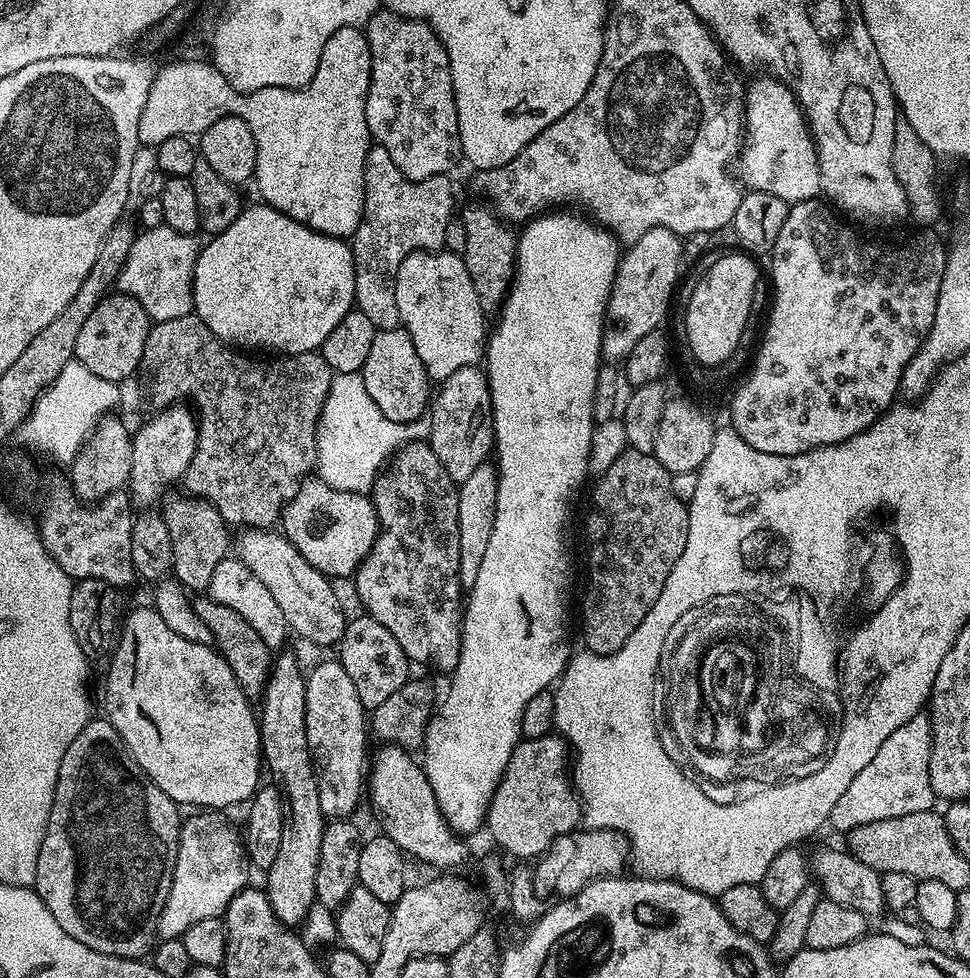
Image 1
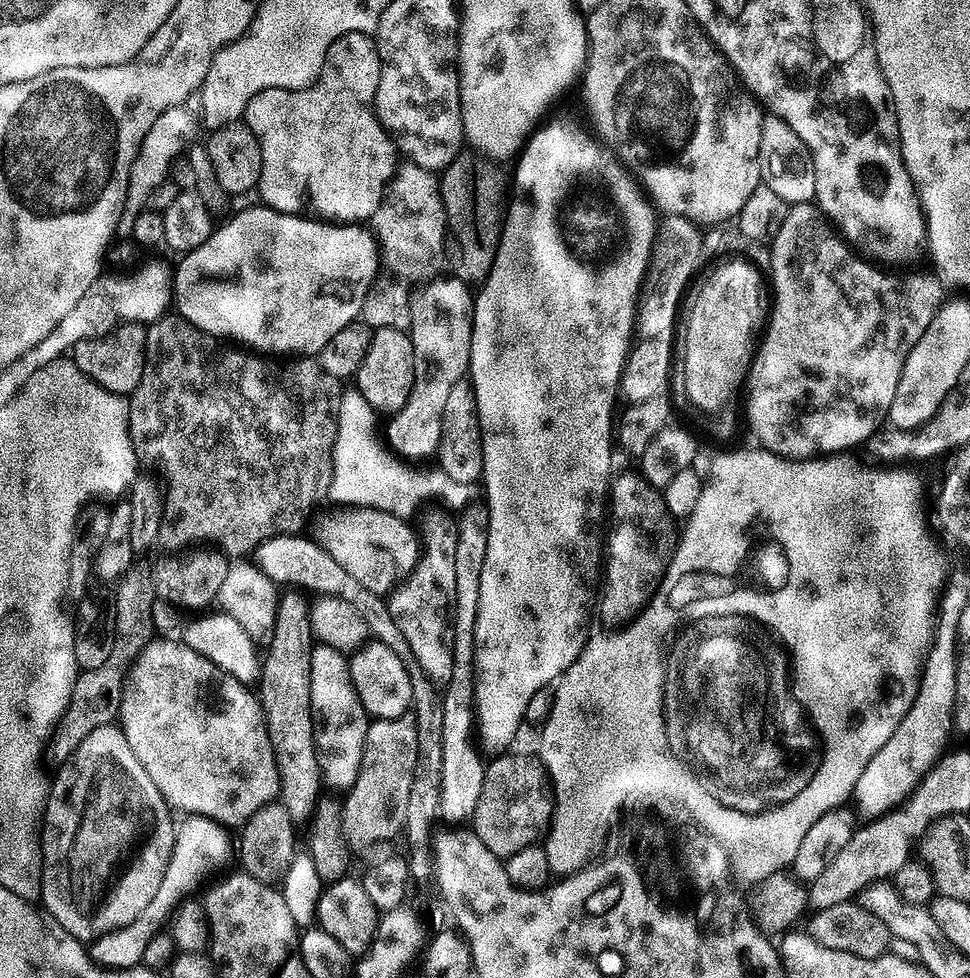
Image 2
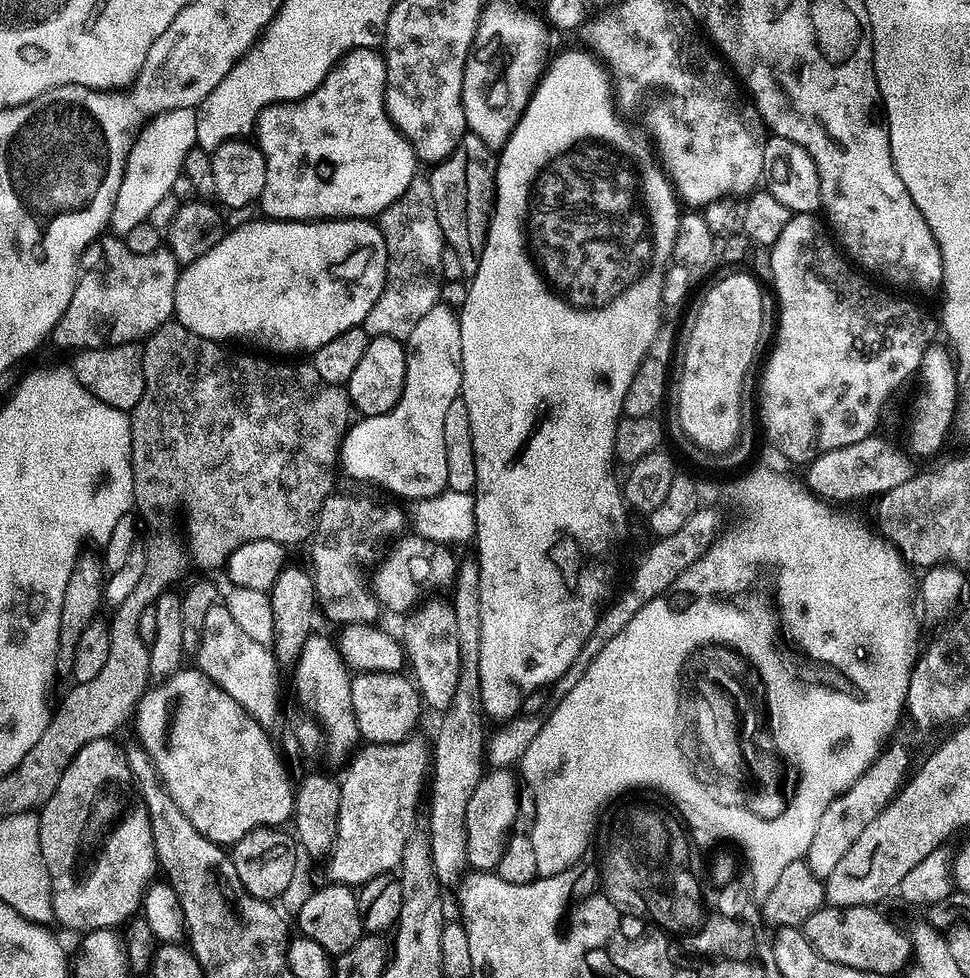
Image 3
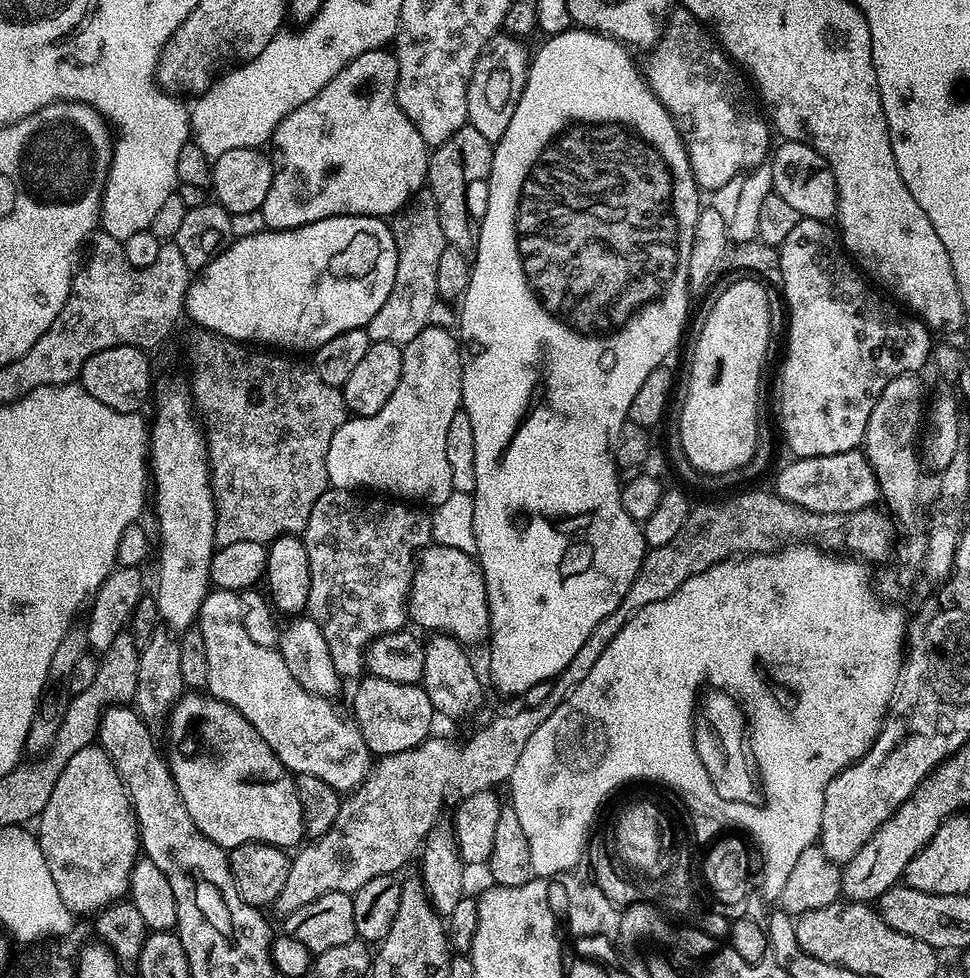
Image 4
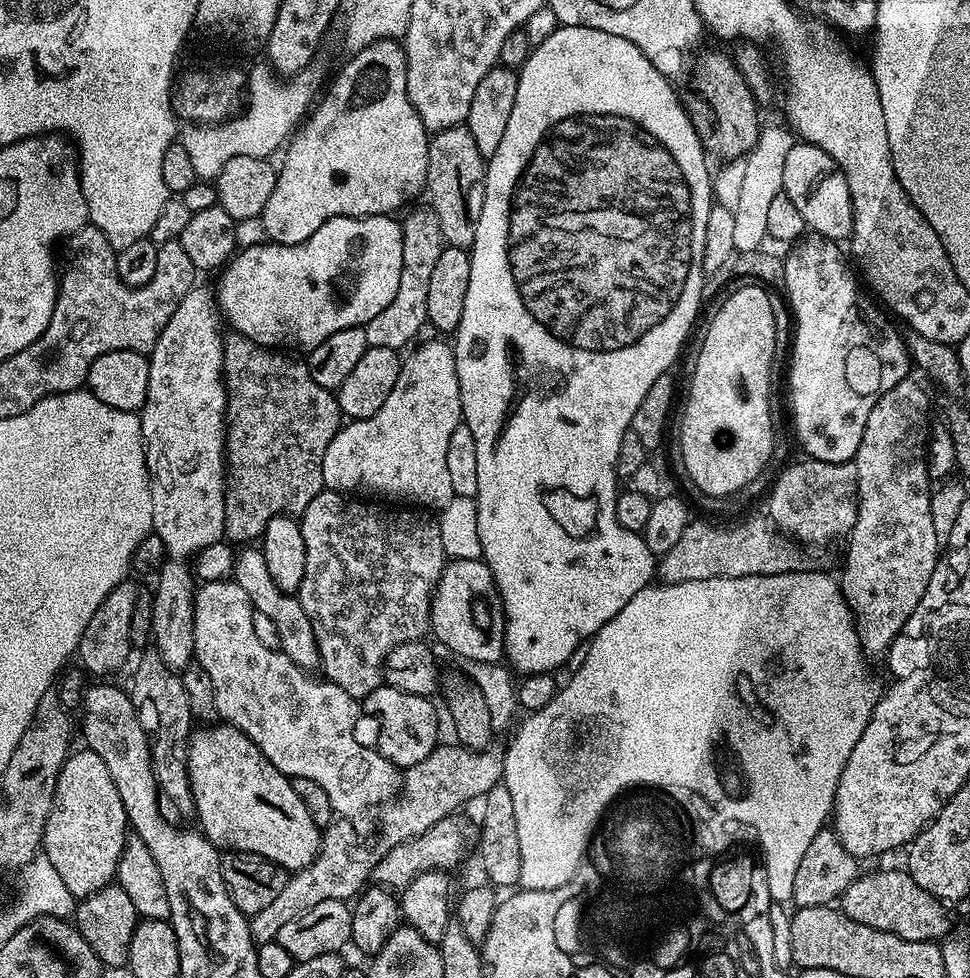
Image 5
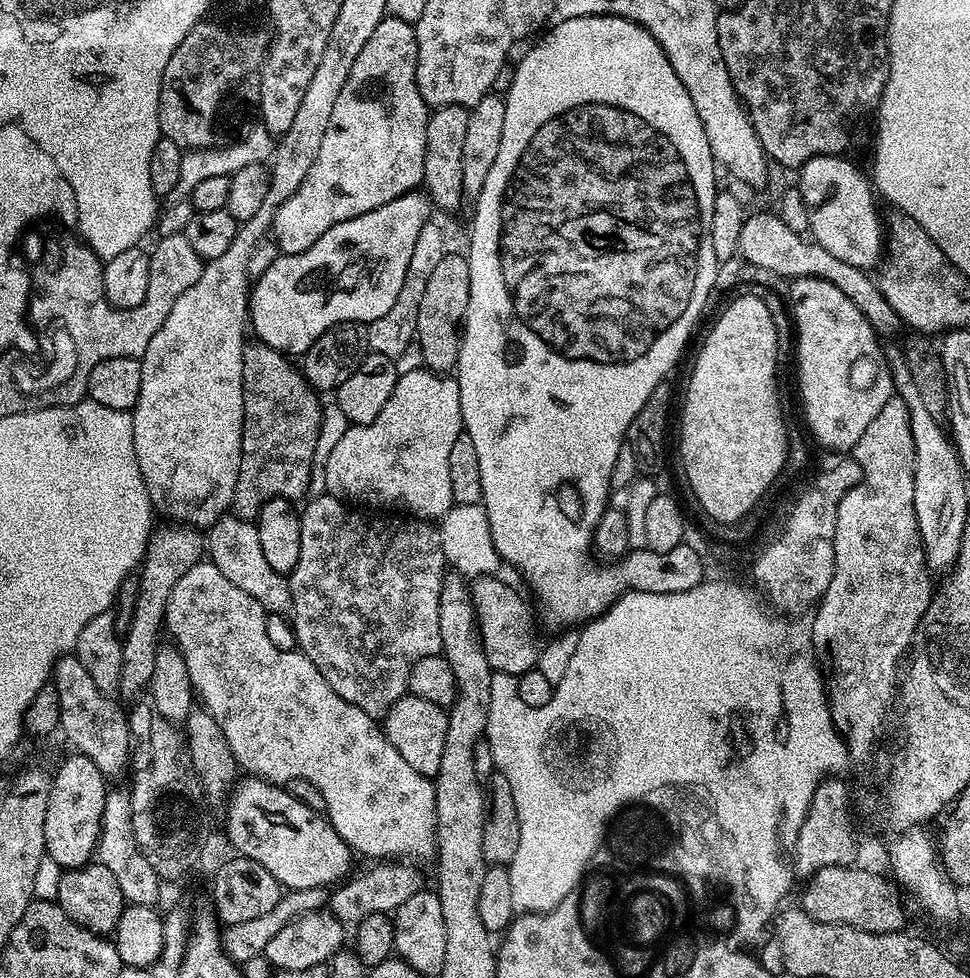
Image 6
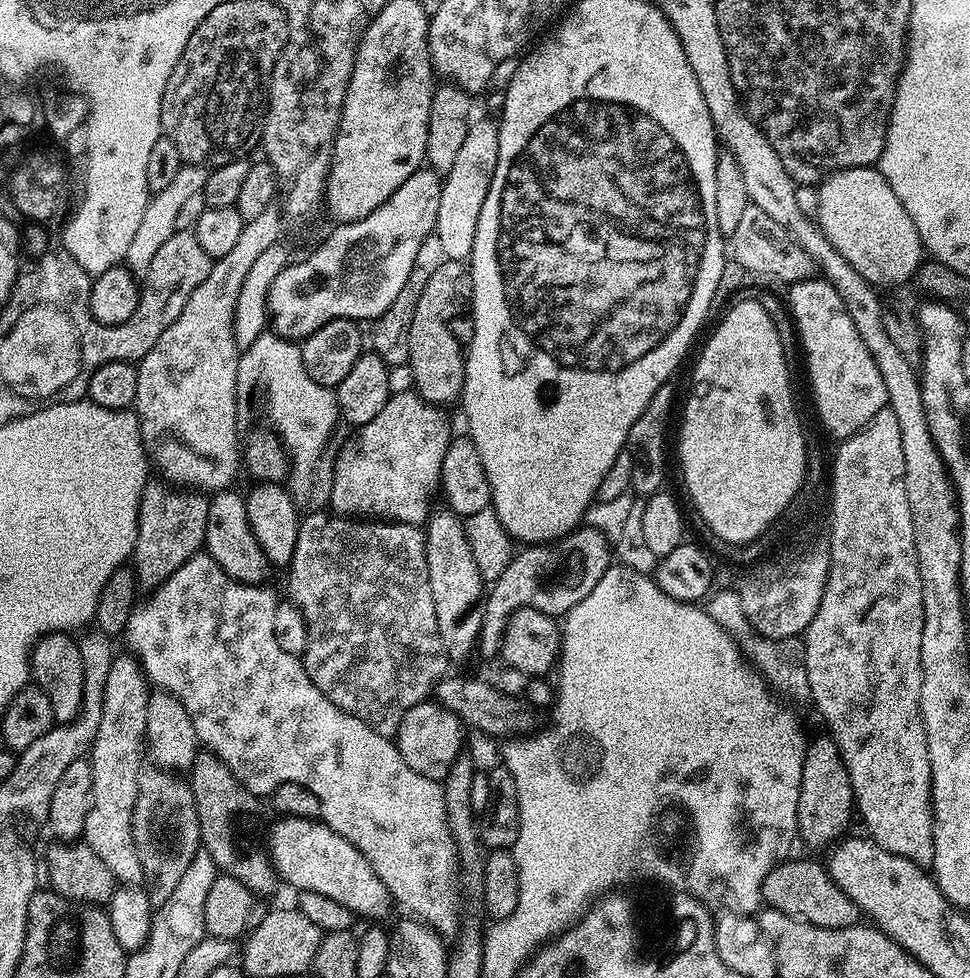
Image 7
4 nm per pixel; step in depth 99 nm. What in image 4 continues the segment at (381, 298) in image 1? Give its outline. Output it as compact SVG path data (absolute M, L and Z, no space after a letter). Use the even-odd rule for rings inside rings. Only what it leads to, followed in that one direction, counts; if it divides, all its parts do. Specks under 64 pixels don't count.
M431 191L417 192L391 217L390 227L398 250L398 270L394 274L390 298L382 302L382 310L370 318L366 327L372 343L390 342L403 346L418 338L423 328L429 327L432 307L438 304L438 257L446 247L446 241L442 234L442 222L438 218L438 206Z

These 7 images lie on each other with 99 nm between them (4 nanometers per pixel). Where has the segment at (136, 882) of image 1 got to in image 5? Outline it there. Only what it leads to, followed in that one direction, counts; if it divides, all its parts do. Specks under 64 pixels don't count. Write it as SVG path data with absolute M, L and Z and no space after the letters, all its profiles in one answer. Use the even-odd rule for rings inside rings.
M73 751L57 774L52 809L45 822L42 852L75 898L94 894L113 883L129 835L128 815L118 798L118 786L98 754Z

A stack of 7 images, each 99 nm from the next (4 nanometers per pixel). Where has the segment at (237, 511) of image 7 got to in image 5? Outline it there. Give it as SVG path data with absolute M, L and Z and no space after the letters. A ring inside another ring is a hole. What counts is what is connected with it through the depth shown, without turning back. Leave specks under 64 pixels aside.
M244 546L241 548L244 549L239 549L235 553L234 579L236 584L242 586L242 590L246 590L246 594L252 599L253 609L262 614L266 614L266 618L270 618L270 622L274 622L275 628L278 629L279 651L286 653L302 669L319 669L320 655L318 654L318 642L314 638L314 626L310 626L310 618L306 618L306 610L302 610L299 599L295 595L278 590L278 586L274 586L274 578L270 578L270 569L267 568L266 558L259 547Z

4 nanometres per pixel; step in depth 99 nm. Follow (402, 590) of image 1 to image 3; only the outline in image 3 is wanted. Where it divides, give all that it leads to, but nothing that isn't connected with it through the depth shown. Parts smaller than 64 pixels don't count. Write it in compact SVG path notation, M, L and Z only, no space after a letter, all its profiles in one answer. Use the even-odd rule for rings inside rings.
M447 599L428 600L422 604L407 617L409 620L404 624L402 643L406 664L423 703L427 707L429 704L432 708L443 710L450 706L454 690L458 690L458 626L452 605Z

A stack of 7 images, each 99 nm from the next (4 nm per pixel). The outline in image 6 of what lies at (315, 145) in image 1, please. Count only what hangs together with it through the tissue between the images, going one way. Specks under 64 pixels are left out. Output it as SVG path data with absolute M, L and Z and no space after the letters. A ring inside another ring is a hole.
M391 14L385 15L383 20L378 22L374 34L370 34L370 42L362 46L362 54L358 54L354 67L350 69L350 78L346 78L346 86L342 86L342 94L338 94L338 102L334 102L334 114L330 114L330 126L326 130L326 138L322 138L322 146L318 146L318 156L310 166L306 178L302 178L302 184L282 202L282 206L276 208L274 222L272 223L271 239L277 249L284 254L298 254L302 250L310 250L330 226L346 222L350 218L358 218L358 214L366 214L386 202L390 202L399 196L405 196L407 192L419 189L424 179L424 151L426 150L426 126L430 115L429 105L424 103L422 94L418 90L416 81L416 63L418 62L418 42L416 41L416 29L413 25L407 24L402 18Z

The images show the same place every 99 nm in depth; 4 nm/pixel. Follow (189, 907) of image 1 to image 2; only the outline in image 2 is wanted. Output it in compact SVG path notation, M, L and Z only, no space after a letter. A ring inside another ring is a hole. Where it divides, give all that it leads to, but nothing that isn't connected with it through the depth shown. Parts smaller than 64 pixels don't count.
M185 815L182 822L176 827L175 846L171 852L170 862L167 863L166 874L158 886L157 896L160 892L168 892L172 896L172 907L178 908L189 896L194 893L216 870L222 869L234 854L234 844L230 842L229 829L202 815Z

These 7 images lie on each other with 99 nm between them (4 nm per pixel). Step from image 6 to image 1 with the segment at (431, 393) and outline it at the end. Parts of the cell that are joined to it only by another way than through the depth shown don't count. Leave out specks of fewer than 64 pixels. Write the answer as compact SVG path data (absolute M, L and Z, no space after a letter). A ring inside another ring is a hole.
M447 250L410 253L396 272L396 301L400 323L404 331L410 334L414 350L418 350L418 358L422 358L429 381L443 381L445 376L454 374L454 370L471 368L485 359L486 313L474 290L474 282L470 282L470 274L464 265L463 255Z

